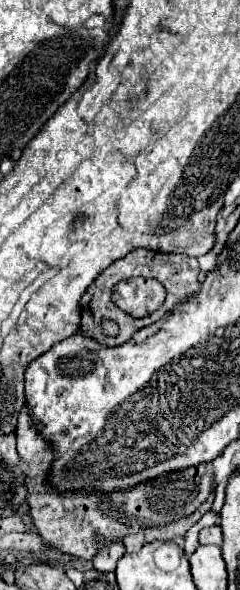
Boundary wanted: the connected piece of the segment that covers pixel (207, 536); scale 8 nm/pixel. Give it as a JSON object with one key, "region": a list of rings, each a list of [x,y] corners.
{"region":[[[211,526],[211,528],[203,528],[199,532],[199,544],[215,544],[215,546],[221,546],[223,544],[223,534],[221,534],[221,528],[219,526]]]}

